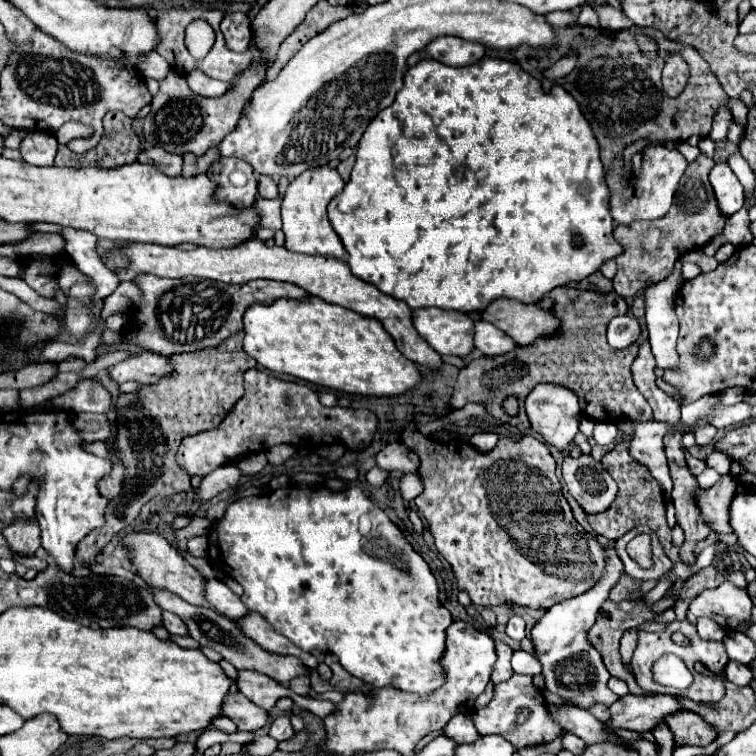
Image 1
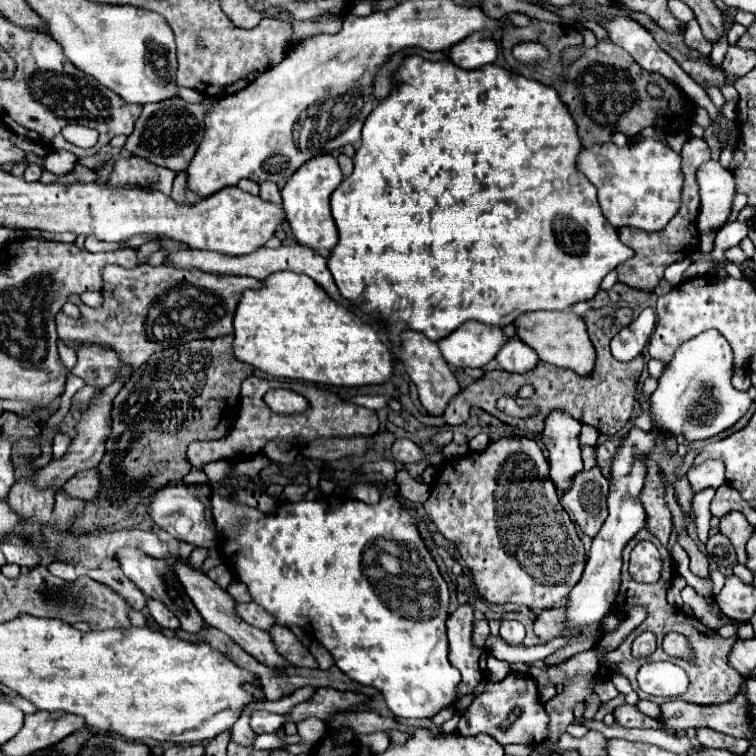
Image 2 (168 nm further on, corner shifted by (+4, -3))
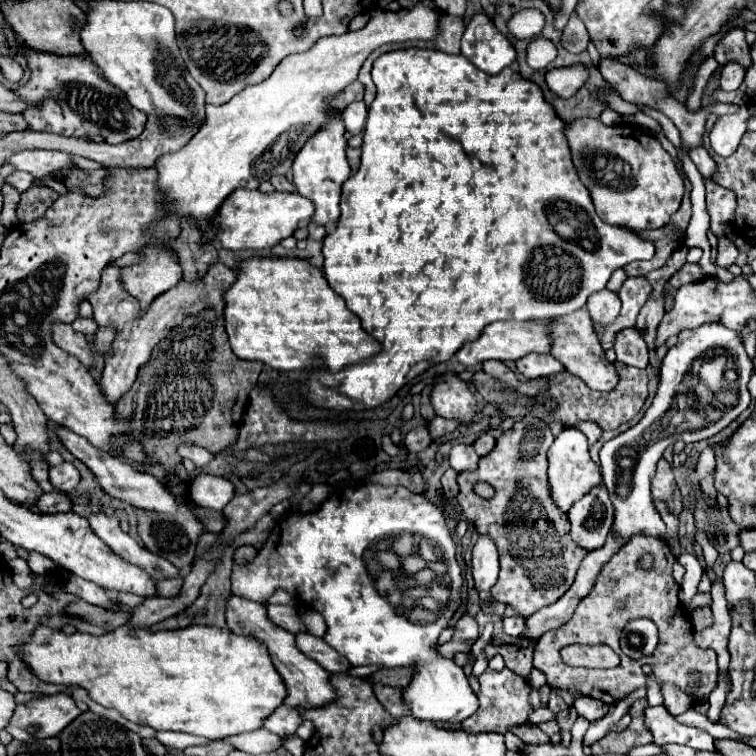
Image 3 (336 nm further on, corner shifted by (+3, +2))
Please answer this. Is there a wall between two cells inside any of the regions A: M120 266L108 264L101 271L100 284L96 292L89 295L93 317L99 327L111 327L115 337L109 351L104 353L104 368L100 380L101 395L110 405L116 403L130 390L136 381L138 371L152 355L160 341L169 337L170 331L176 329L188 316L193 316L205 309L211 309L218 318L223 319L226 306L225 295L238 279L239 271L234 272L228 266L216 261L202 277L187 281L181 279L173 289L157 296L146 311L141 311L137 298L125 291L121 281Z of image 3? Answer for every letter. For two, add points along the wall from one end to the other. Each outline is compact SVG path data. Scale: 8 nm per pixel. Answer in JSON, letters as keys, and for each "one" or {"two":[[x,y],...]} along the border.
{"A":"one"}

